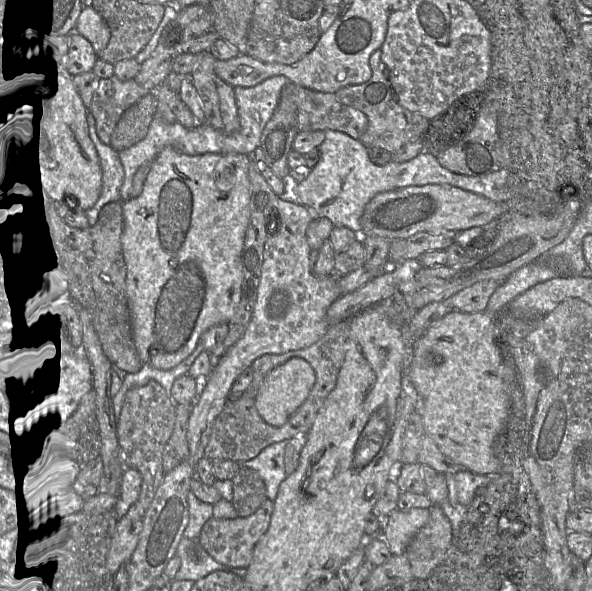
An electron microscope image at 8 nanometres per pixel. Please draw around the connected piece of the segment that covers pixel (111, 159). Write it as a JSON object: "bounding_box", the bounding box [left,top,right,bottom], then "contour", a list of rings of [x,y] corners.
{"bounding_box":[86,113,123,228],"contour":[[[87,113],[87,133],[94,144],[102,174],[102,186],[100,196],[86,216],[87,228],[91,228],[97,222],[101,212],[108,205],[119,201],[120,191],[123,184],[123,168],[118,155],[109,146],[103,144],[95,132],[94,121]]]}

